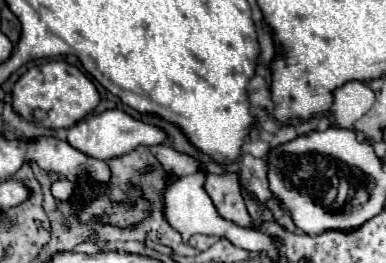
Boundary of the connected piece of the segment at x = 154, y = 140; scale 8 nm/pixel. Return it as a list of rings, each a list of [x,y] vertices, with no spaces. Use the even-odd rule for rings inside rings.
[[[106,110],[102,114],[82,120],[80,124],[68,130],[68,144],[88,156],[94,156],[96,160],[118,158],[122,154],[132,152],[136,146],[154,146],[154,144],[164,144],[164,142],[166,142],[166,134],[160,128],[134,120],[122,110]]]

